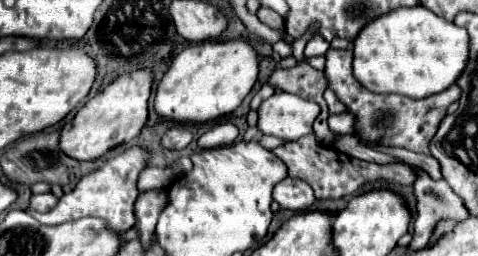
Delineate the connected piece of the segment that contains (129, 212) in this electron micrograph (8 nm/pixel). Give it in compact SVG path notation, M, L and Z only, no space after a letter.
M136 145L128 147L120 155L108 159L100 169L84 175L70 193L62 195L60 203L52 211L48 213L30 211L30 215L38 219L42 225L58 225L58 223L76 221L82 217L100 217L100 219L106 219L114 229L128 231L136 223L134 203L138 199L138 185L136 185L138 175L142 169L146 169L148 161L150 161L150 153L146 149Z

